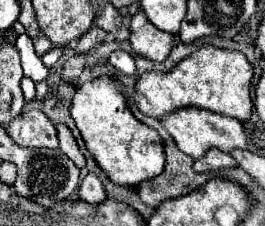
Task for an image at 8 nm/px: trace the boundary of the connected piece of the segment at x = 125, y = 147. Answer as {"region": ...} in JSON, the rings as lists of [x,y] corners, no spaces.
{"region":[[[100,76],[92,82],[76,86],[76,94],[70,104],[70,116],[78,126],[88,152],[114,184],[138,186],[140,182],[150,180],[164,170],[166,156],[158,132],[132,116],[122,86],[116,78]]]}

